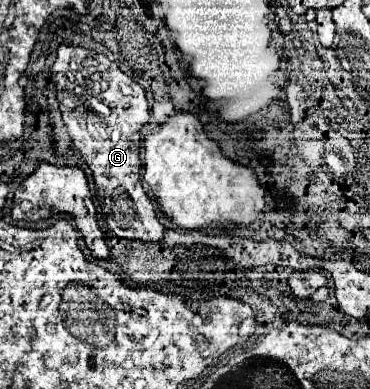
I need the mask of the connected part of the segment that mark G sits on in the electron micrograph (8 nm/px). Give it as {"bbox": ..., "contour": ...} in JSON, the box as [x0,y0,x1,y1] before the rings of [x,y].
{"bbox":[51,43,169,241],"contour":[[[65,43],[57,49],[51,80],[73,145],[79,149],[93,173],[97,201],[105,213],[107,227],[115,237],[123,239],[165,241],[169,237],[169,229],[159,223],[153,201],[145,193],[141,181],[141,129],[149,123],[145,89],[125,75],[117,63],[109,61],[107,55]]]}

